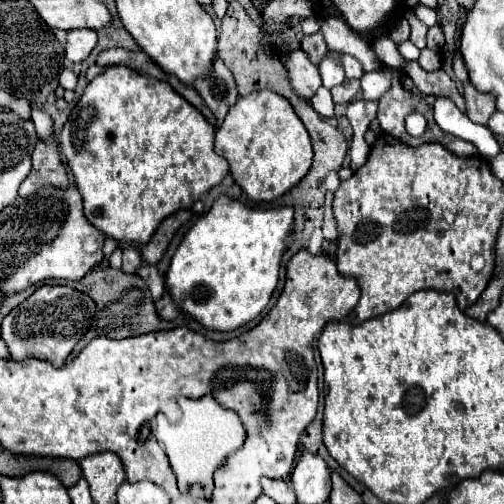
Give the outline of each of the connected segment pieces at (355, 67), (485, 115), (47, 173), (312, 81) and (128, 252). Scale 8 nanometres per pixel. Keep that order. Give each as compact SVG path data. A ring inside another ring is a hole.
M328 49L328 53L326 53L326 57L328 59L332 59L332 61L338 61L338 63L342 63L342 67L344 67L344 71L346 71L346 77L350 79L350 77L356 77L356 79L360 79L362 77L362 65L354 59L354 57L350 57L348 53L342 53L342 51L332 51L332 49Z
M470 83L464 85L464 101L466 101L466 115L474 123L486 123L490 115L496 111L494 97L488 93L478 93Z
M54 137L46 143L38 141L34 149L32 171L26 177L26 181L20 185L20 197L28 197L46 185L54 185L56 189L62 189L62 191L68 187L66 167L62 165Z
M300 49L290 51L288 57L282 61L282 65L288 71L288 79L290 79L290 85L292 85L294 93L300 99L310 101L310 97L322 85L318 67L314 63L310 63L310 59L306 57L306 53L300 51Z
M124 249L124 259L122 259L122 271L124 273L136 273L138 267L142 265L142 257L136 249Z

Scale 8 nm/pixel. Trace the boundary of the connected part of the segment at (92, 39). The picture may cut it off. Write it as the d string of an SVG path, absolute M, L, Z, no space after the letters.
M72 29L68 31L68 43L66 43L66 57L74 63L82 63L90 51L96 47L98 33L92 29Z

